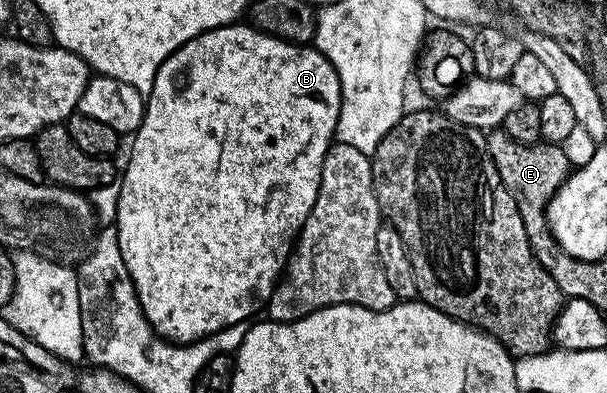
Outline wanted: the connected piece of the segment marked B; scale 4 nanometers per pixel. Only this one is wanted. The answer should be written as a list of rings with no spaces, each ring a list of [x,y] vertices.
[[[242,25],[217,26],[204,32],[185,42],[179,50],[172,52],[172,56],[168,56],[168,60],[164,60],[164,64],[160,64],[152,92],[144,98],[146,111],[142,122],[132,135],[134,143],[130,146],[130,159],[126,162],[126,170],[124,166],[120,174],[116,219],[120,256],[124,256],[128,276],[132,276],[132,284],[148,324],[158,337],[167,342],[198,342],[232,324],[253,319],[253,314],[265,307],[286,269],[304,220],[308,220],[308,212],[312,212],[312,204],[316,204],[324,156],[335,141],[334,129],[341,114],[342,98],[336,68],[313,45],[298,46],[295,42],[285,42],[283,38],[255,30],[253,25]]]

